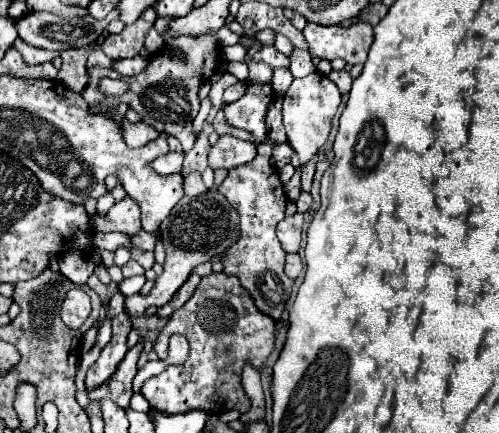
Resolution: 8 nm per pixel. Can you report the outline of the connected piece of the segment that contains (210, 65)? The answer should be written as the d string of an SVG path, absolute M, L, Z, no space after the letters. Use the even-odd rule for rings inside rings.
M170 16L156 20L154 28L164 38L164 50L160 54L154 54L148 60L146 70L142 70L136 76L125 78L114 72L113 69L98 66L89 68L89 82L80 94L92 110L98 110L100 106L102 108L106 108L106 106L116 108L120 102L128 104L132 110L136 110L140 114L142 122L146 122L148 126L156 128L158 132L174 134L182 142L184 152L188 152L188 150L192 150L192 146L198 140L198 134L194 134L194 118L200 110L198 90L206 80L210 80L214 76L214 72L220 70L220 64L222 64L220 50L222 48L220 48L216 34L202 34L196 38L194 36L170 36L170 22L172 20L174 18L170 18ZM103 77L126 80L130 84L130 92L126 92L126 96L120 96L120 98L103 98L103 94L98 90L98 82ZM100 100L108 100L108 102L100 102Z

